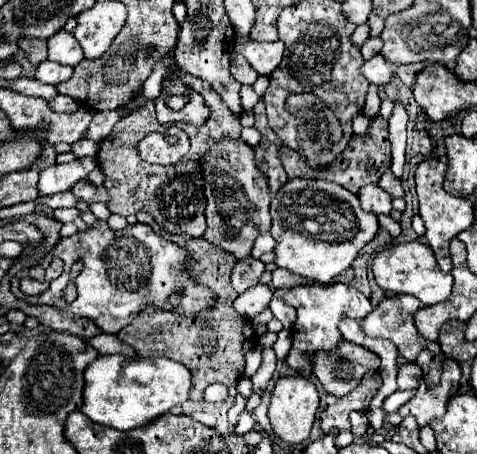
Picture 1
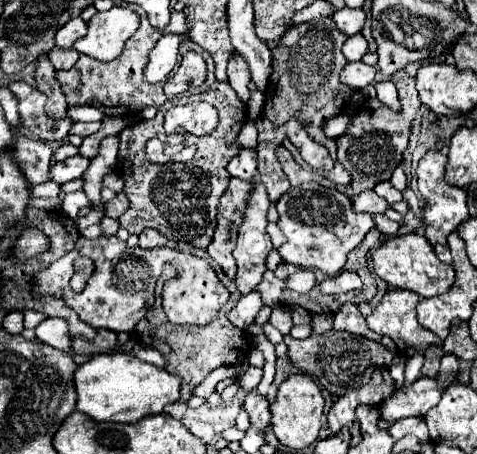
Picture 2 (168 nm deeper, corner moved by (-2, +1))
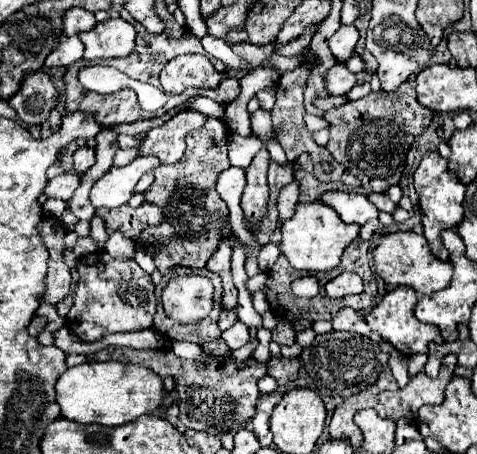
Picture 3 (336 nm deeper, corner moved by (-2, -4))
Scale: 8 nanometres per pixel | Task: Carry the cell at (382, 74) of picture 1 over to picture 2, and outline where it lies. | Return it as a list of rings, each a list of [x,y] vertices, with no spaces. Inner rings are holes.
[[[362,61],[348,63],[344,67],[344,71],[340,73],[340,81],[350,85],[350,87],[356,87],[356,89],[364,89],[366,85],[372,85],[374,77],[376,77],[376,67],[374,65],[366,65]]]

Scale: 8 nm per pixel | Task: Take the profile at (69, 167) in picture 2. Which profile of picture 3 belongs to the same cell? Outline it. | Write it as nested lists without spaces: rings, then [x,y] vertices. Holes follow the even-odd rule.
[[[84,146],[74,152],[74,166],[78,172],[86,172],[92,164],[96,164],[96,152],[92,146]]]

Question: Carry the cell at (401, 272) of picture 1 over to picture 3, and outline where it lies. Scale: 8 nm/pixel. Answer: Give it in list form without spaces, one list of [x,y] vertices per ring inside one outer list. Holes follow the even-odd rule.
[[[392,232],[380,236],[376,248],[372,250],[372,256],[374,256],[374,270],[386,284],[410,286],[418,296],[444,290],[452,278],[452,264],[440,262],[430,252],[426,238],[416,232]]]

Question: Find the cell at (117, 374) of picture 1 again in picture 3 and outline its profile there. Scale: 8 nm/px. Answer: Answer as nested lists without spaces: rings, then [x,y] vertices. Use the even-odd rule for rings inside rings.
[[[84,362],[68,368],[56,382],[56,402],[62,416],[78,424],[122,426],[142,414],[154,412],[162,406],[164,396],[166,392],[160,376],[144,366],[124,362]]]

